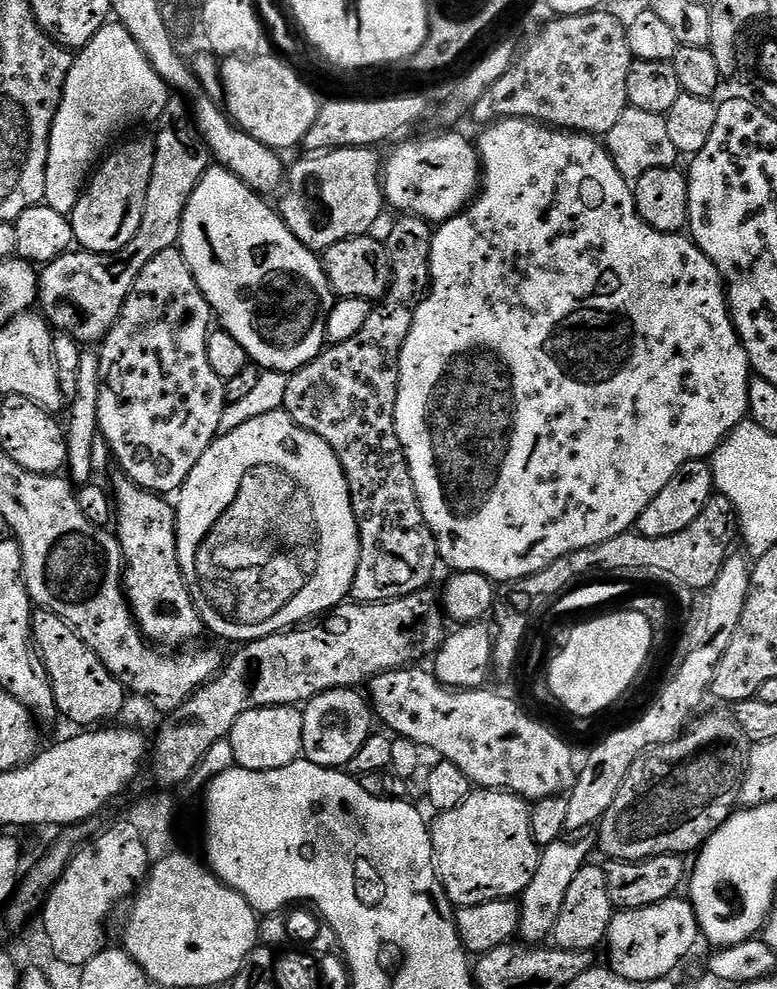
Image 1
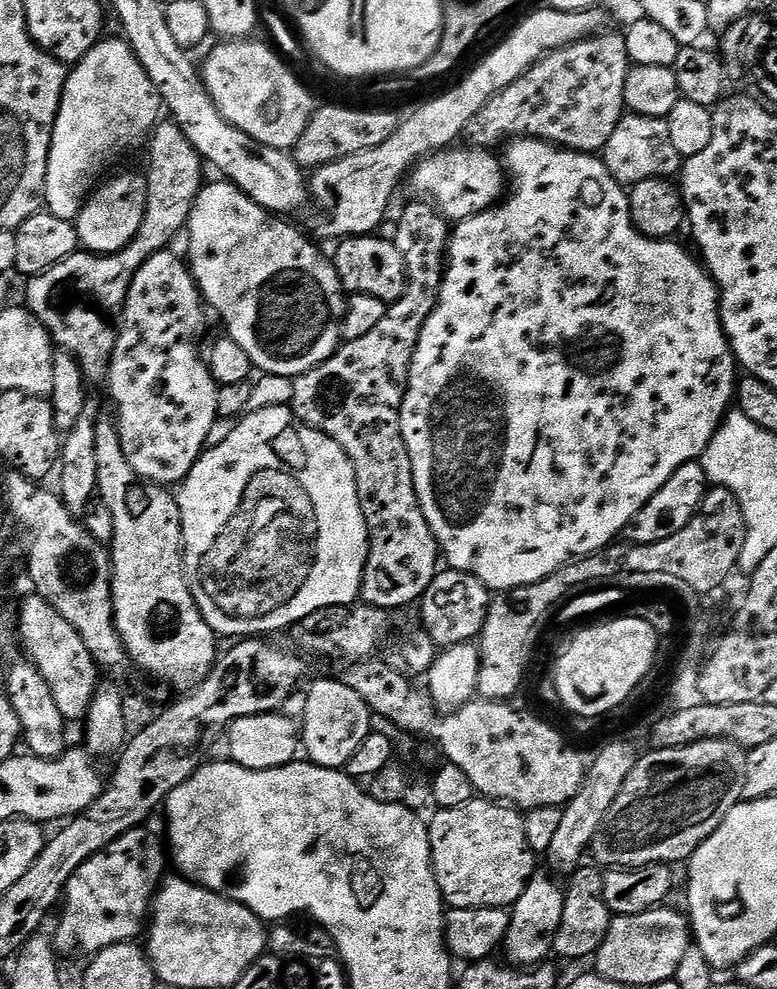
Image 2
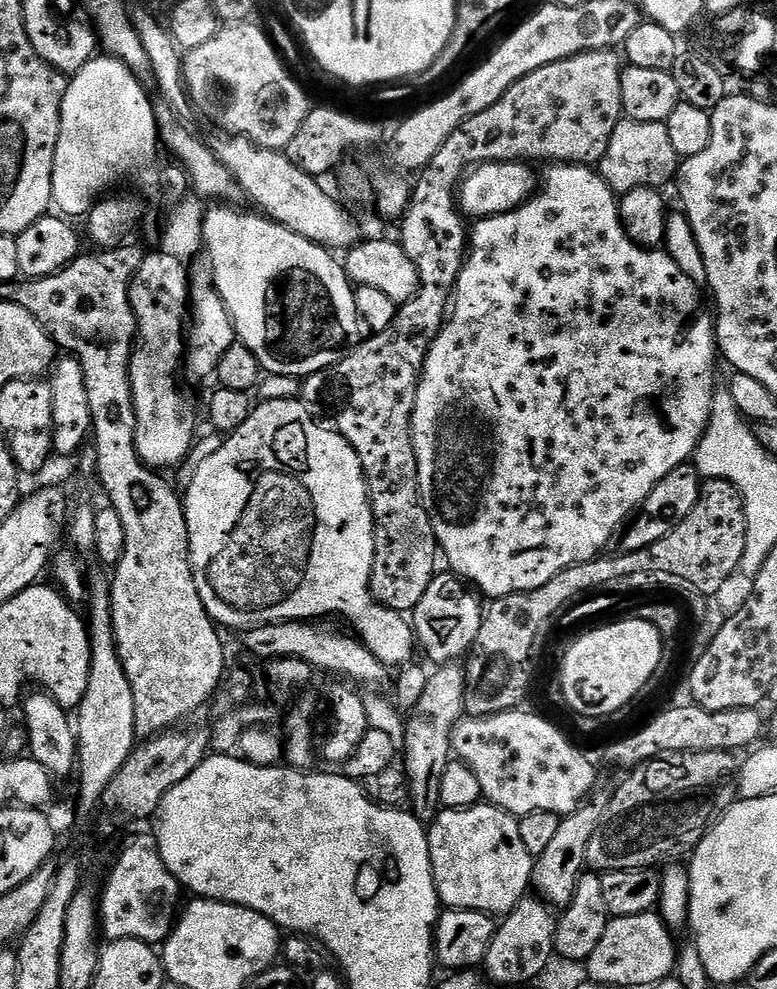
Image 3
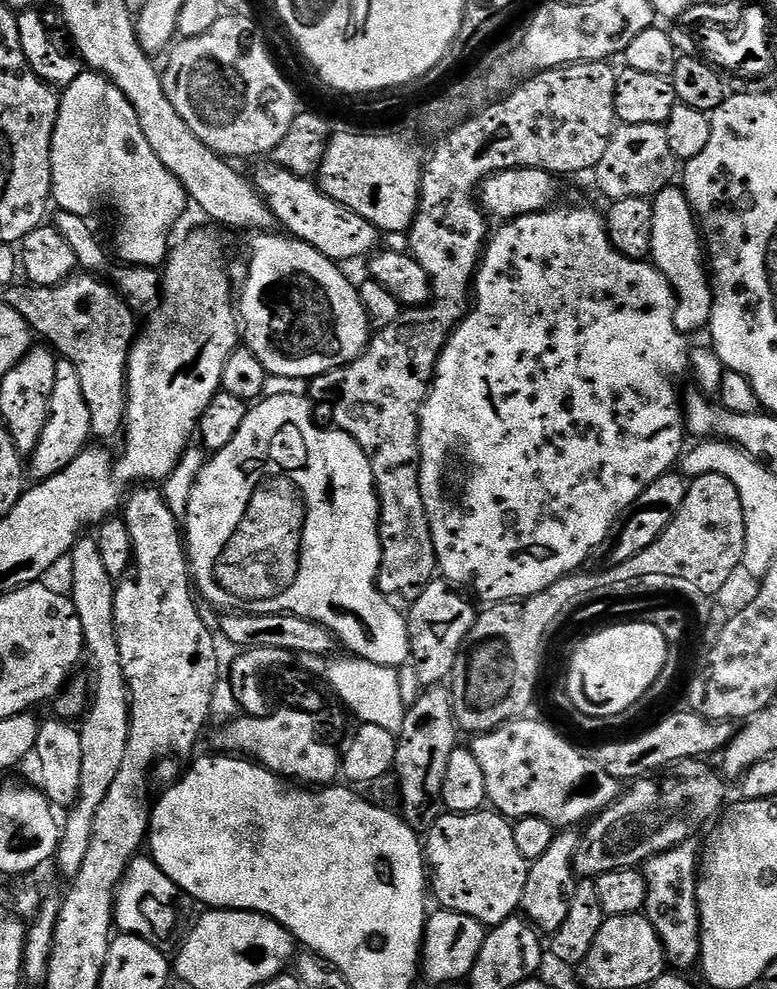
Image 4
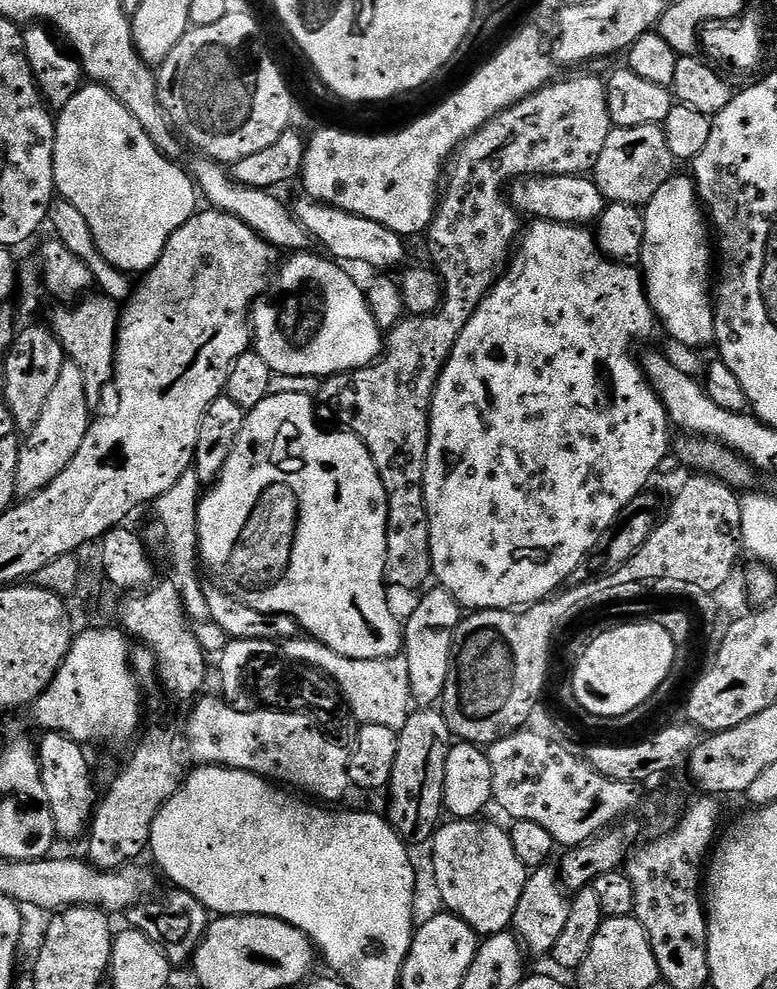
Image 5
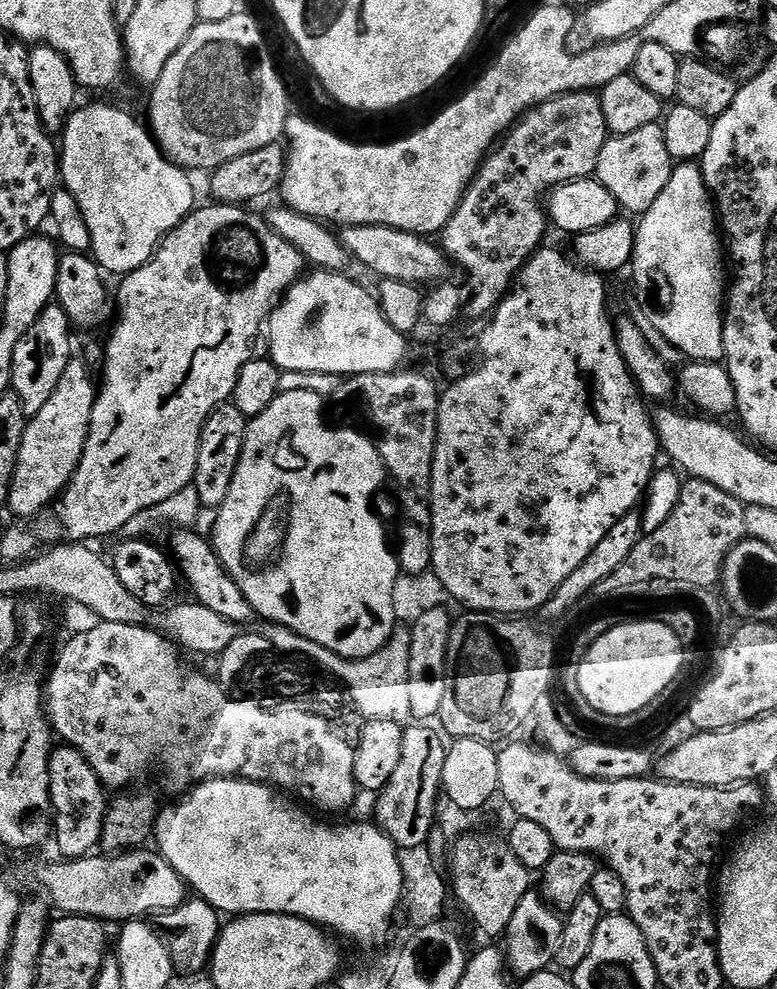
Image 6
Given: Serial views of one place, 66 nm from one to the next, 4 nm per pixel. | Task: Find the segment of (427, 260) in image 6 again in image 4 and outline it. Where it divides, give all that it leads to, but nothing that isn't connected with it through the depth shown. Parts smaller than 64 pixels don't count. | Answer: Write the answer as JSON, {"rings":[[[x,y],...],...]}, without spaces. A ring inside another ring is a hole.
{"rings":[[[267,167],[254,176],[254,183],[287,235],[314,246],[318,254],[337,262],[356,260],[359,256],[371,257],[381,247],[380,229],[366,222],[362,214],[354,214],[354,210],[334,202],[334,198],[320,189],[319,183],[290,174],[285,168]]]}

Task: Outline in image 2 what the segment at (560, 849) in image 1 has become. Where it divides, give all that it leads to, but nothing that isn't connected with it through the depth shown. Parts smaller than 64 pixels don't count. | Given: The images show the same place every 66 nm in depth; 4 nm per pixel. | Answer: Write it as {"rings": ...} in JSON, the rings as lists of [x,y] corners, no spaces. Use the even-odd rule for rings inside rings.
{"rings":[[[543,871],[533,875],[526,890],[522,890],[522,898],[518,898],[510,909],[510,926],[506,930],[502,953],[503,959],[517,968],[533,969],[553,955],[554,934],[558,934],[558,925],[562,922],[564,888],[559,879],[551,880],[547,876],[549,873]]]}

